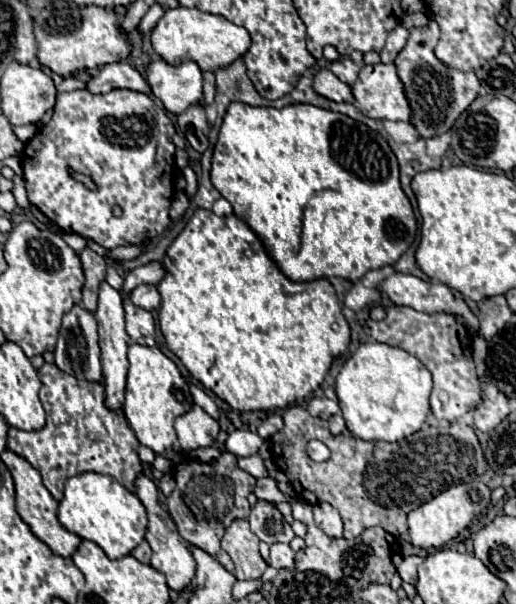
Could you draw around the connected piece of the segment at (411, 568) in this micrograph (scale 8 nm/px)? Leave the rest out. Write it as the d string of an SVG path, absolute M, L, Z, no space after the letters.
M407 556L403 558L403 562L397 566L397 572L401 576L403 582L409 582L409 584L417 584L417 566L423 562L421 556Z

